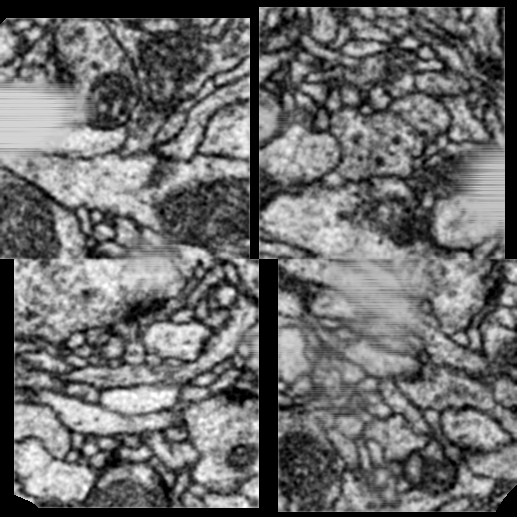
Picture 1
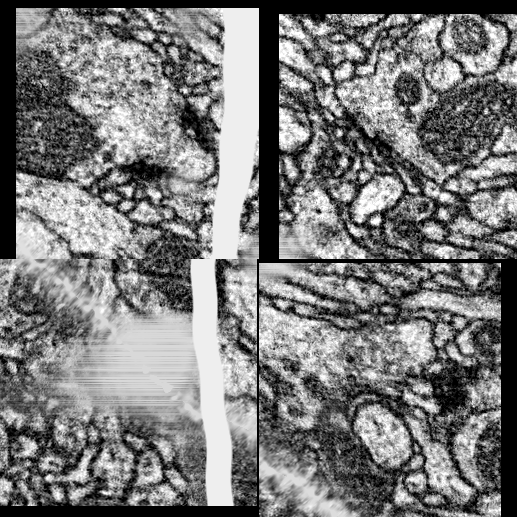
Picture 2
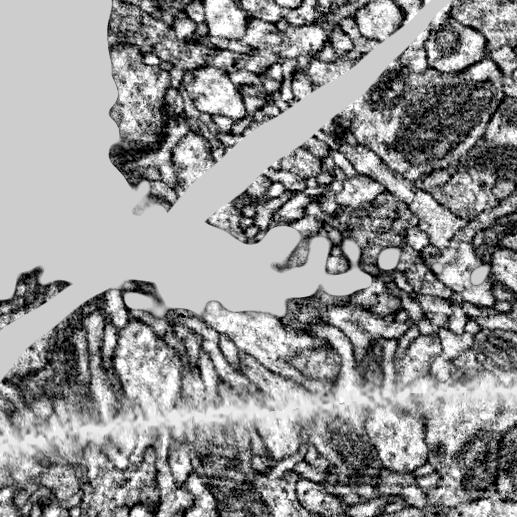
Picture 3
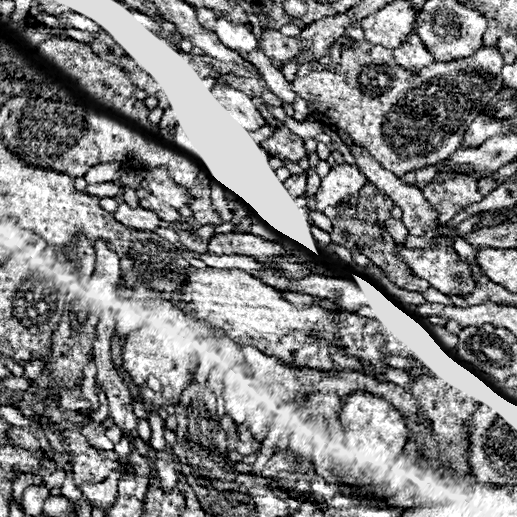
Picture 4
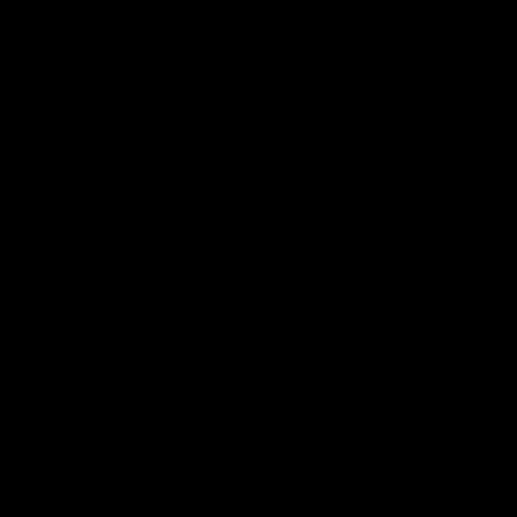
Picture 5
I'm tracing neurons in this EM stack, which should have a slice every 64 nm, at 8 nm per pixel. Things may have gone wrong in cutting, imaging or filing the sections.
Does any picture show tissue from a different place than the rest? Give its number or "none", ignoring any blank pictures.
none

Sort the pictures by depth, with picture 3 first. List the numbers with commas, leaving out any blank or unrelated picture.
3, 4, 2, 1

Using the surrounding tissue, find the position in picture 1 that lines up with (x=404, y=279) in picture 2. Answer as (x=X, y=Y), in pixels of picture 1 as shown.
(x=405, y=343)

